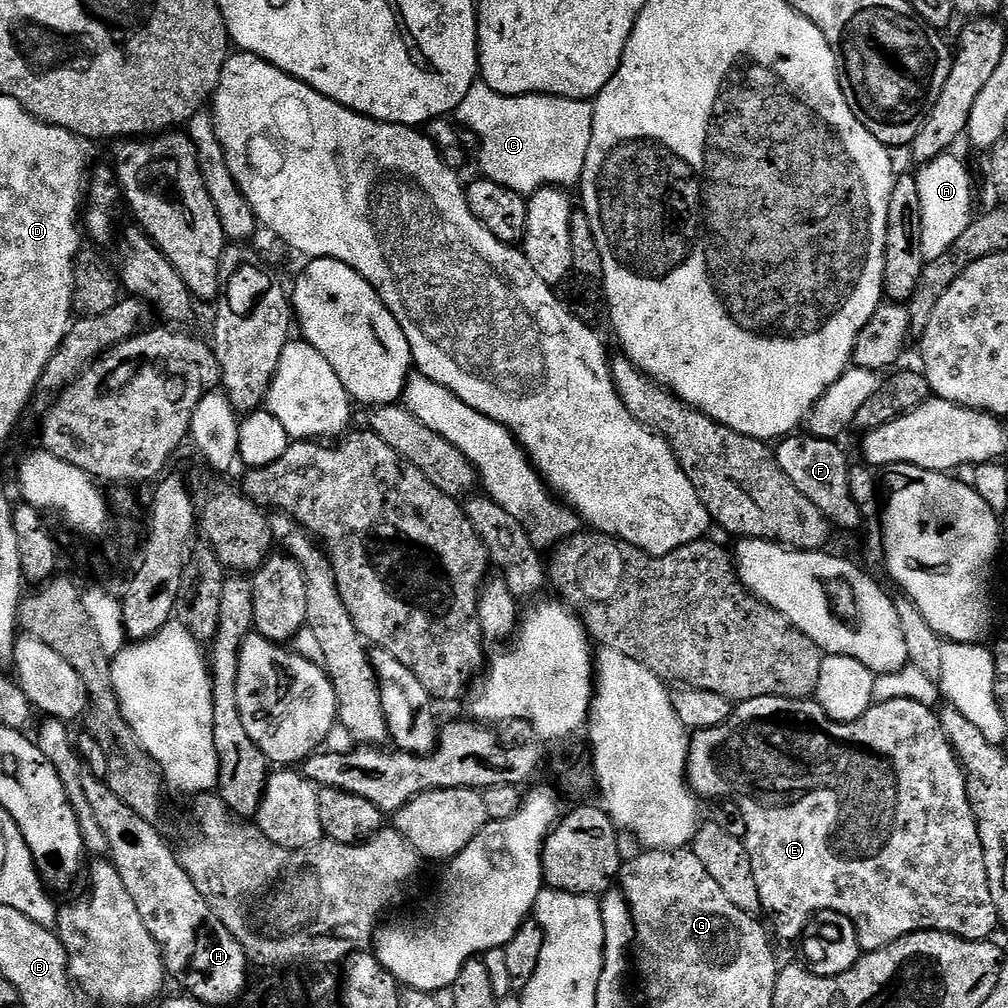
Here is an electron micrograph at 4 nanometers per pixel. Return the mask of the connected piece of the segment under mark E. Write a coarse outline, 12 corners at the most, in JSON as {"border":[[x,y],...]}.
{"border":[[916,700],[737,703],[688,741],[760,903],[864,952],[1001,927]]}

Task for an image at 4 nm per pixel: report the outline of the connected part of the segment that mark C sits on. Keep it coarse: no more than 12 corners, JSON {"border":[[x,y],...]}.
{"border":[[477,82],[459,123],[487,179],[579,185],[594,108]]}

